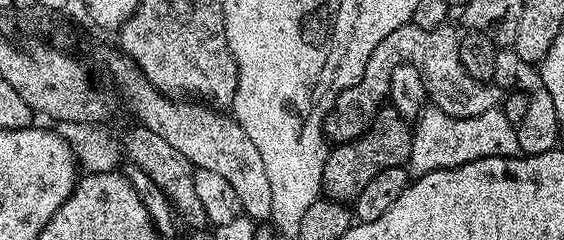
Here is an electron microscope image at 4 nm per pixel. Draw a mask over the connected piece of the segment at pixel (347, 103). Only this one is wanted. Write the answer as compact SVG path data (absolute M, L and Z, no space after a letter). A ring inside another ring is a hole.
M414 23L398 26L398 30L386 34L386 38L382 38L378 46L374 46L359 82L351 84L349 88L341 88L335 93L334 103L328 115L324 117L323 135L328 135L333 145L348 144L360 137L372 126L372 119L381 108L385 107L389 99L390 74L394 74L394 70L403 64L413 64L418 74L422 74L427 99L448 116L474 118L478 114L486 114L486 110L497 107L506 95L505 89L497 88L491 82L475 80L464 72L459 46L458 33L456 34L452 26L434 30L422 30Z

